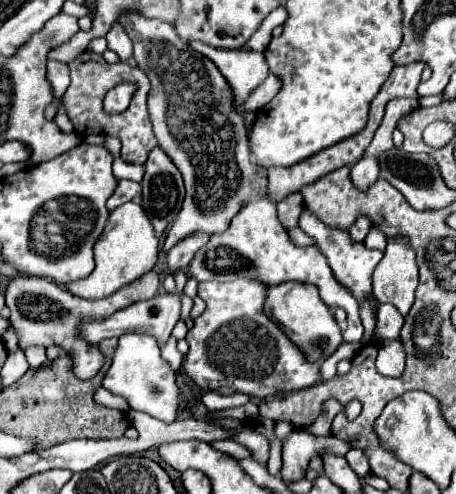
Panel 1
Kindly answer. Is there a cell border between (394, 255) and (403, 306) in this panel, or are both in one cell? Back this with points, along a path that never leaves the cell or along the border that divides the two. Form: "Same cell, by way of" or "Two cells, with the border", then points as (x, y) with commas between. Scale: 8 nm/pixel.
Same cell, by way of (399, 299)

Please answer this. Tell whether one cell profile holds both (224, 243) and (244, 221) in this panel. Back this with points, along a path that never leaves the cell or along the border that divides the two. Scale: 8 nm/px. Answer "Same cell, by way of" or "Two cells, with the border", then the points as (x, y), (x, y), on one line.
Same cell, by way of (238, 236)

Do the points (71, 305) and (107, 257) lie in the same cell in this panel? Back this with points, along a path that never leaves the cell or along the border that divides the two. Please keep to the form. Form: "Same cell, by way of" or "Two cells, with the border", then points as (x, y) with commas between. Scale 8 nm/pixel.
Two cells, with the border (65, 287), (72, 295), (77, 295), (84, 299), (100, 300), (117, 293), (126, 285), (131, 285), (142, 277), (144, 273), (150, 272), (154, 268)

